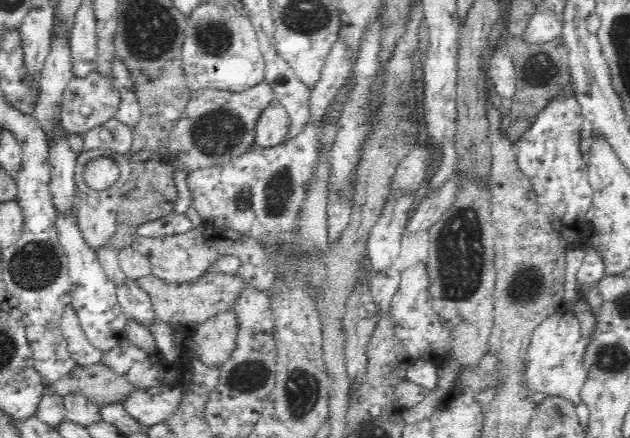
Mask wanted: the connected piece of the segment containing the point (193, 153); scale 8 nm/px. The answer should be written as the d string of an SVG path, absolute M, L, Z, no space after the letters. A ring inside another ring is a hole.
M266 82L244 92L200 89L191 91L184 114L166 140L167 160L172 169L192 174L198 169L228 163L254 148L255 128L264 109L275 101L275 93Z

